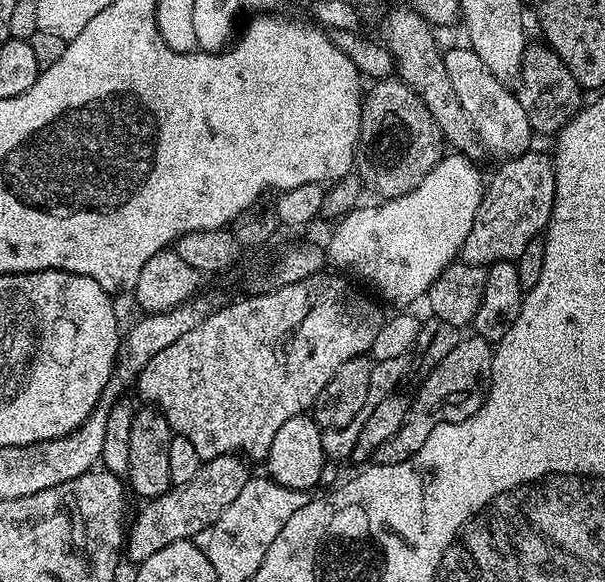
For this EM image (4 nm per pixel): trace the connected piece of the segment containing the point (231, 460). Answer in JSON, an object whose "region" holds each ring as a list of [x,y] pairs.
{"region":[[[237,454],[210,458],[202,461],[199,472],[195,472],[188,484],[173,486],[161,498],[148,499],[142,505],[145,507],[138,512],[137,519],[134,522],[132,519],[128,527],[127,558],[133,564],[139,564],[147,560],[147,556],[155,556],[159,548],[167,548],[167,544],[192,540],[195,535],[206,533],[251,477],[244,464]]]}

